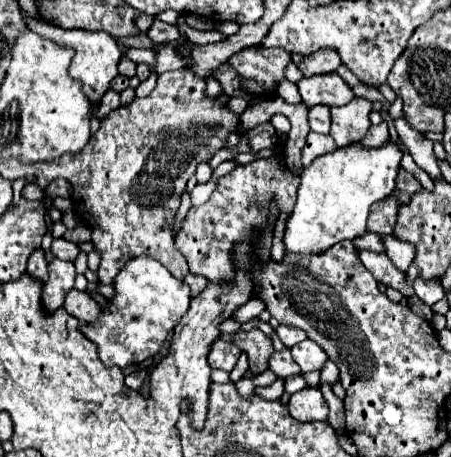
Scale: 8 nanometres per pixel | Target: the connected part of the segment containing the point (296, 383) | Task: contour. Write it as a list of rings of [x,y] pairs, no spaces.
[[[292,375],[292,377],[288,377],[288,379],[284,381],[284,391],[286,391],[288,395],[292,395],[292,393],[304,389],[304,387],[306,387],[306,381],[304,381],[302,375]]]

